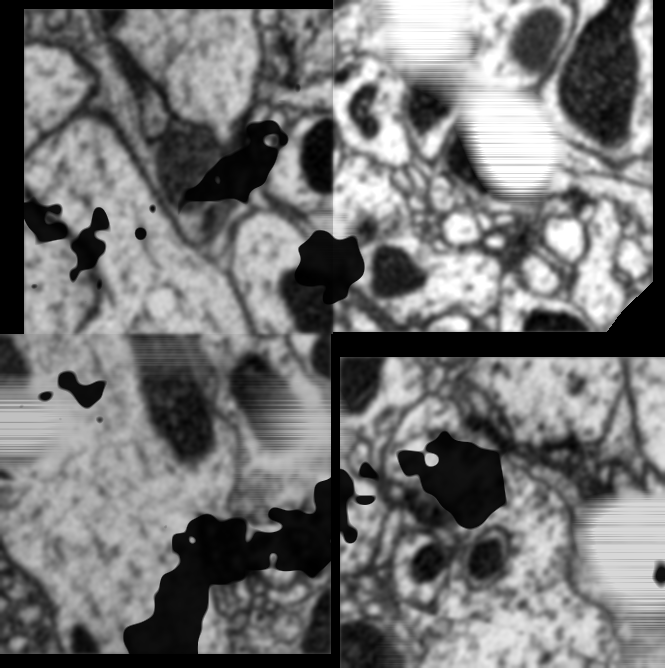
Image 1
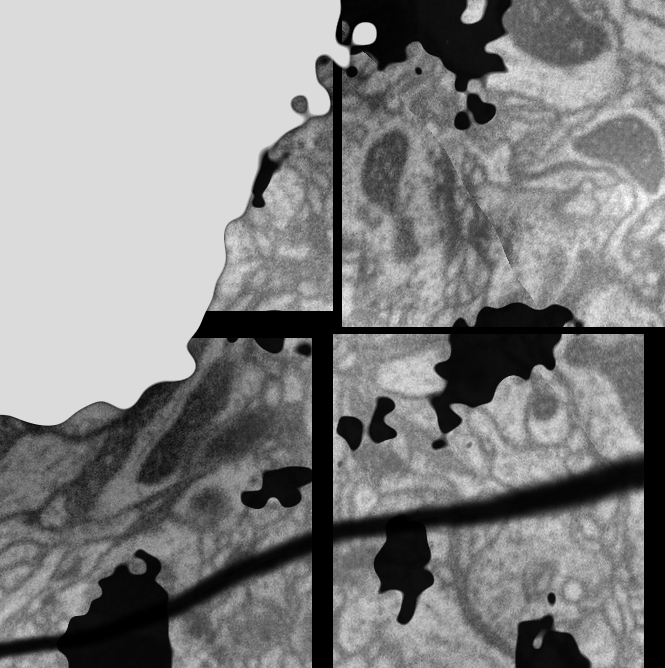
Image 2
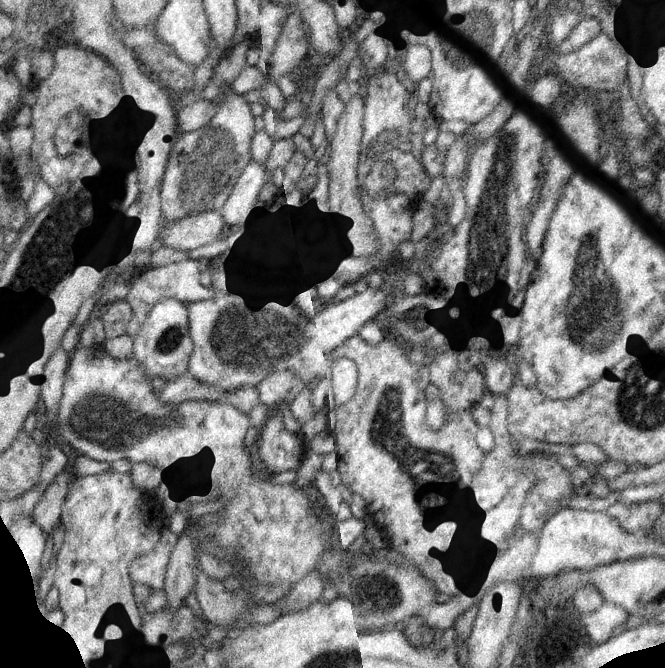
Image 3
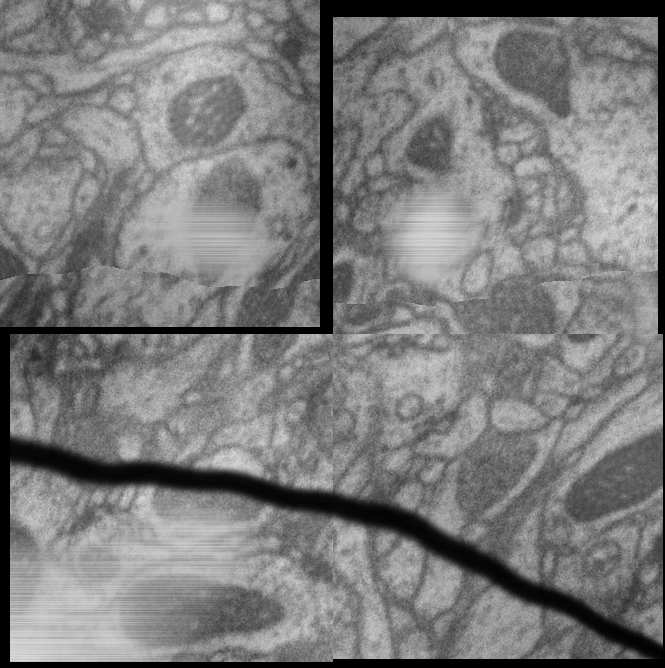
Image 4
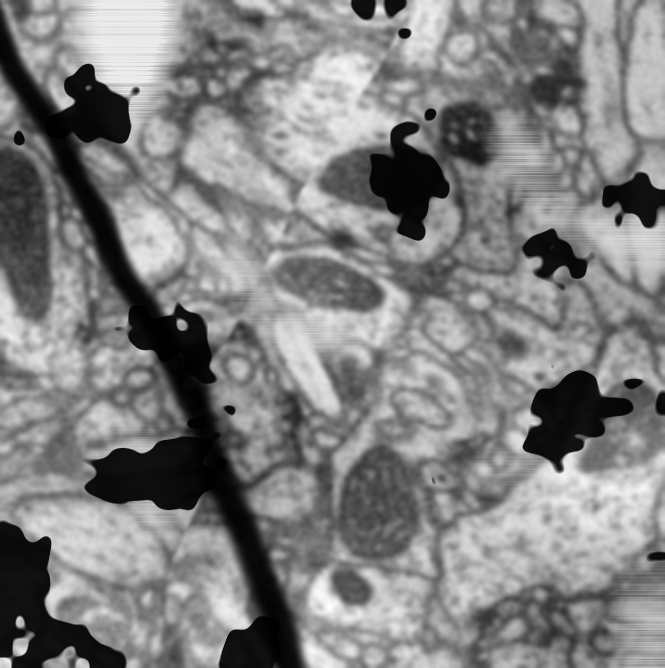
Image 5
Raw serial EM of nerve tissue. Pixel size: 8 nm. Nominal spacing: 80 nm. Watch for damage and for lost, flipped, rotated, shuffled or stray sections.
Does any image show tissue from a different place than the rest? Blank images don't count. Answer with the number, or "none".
1

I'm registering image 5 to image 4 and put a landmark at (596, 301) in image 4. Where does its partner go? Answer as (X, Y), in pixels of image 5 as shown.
(411, 589)

